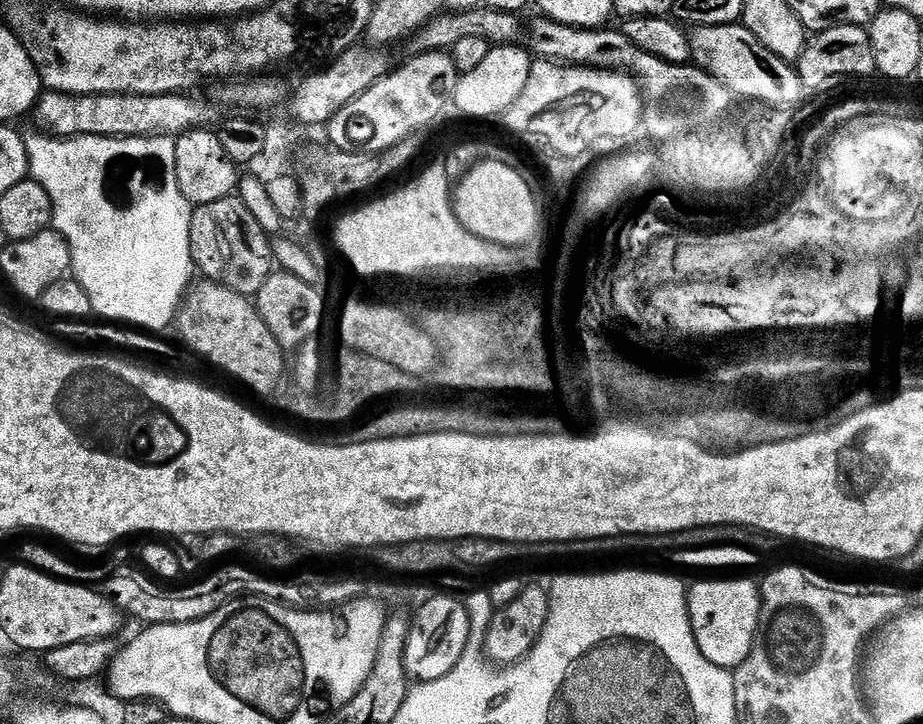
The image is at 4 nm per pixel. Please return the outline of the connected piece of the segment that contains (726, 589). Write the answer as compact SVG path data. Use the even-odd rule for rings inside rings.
M704 580L688 592L688 613L694 638L698 642L698 650L702 650L702 654L710 662L714 662L714 666L735 670L748 661L757 643L756 631L759 628L761 631L762 628L762 592L757 585L755 588L748 580Z

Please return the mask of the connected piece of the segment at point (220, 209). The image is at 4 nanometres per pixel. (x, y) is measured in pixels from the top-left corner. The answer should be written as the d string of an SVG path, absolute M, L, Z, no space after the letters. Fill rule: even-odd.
M229 198L199 205L192 213L190 242L192 258L197 269L204 268L209 281L229 282L232 277L242 274L256 281L260 276L266 280L270 267L264 260L248 260L248 255L265 239L265 232L239 198Z

